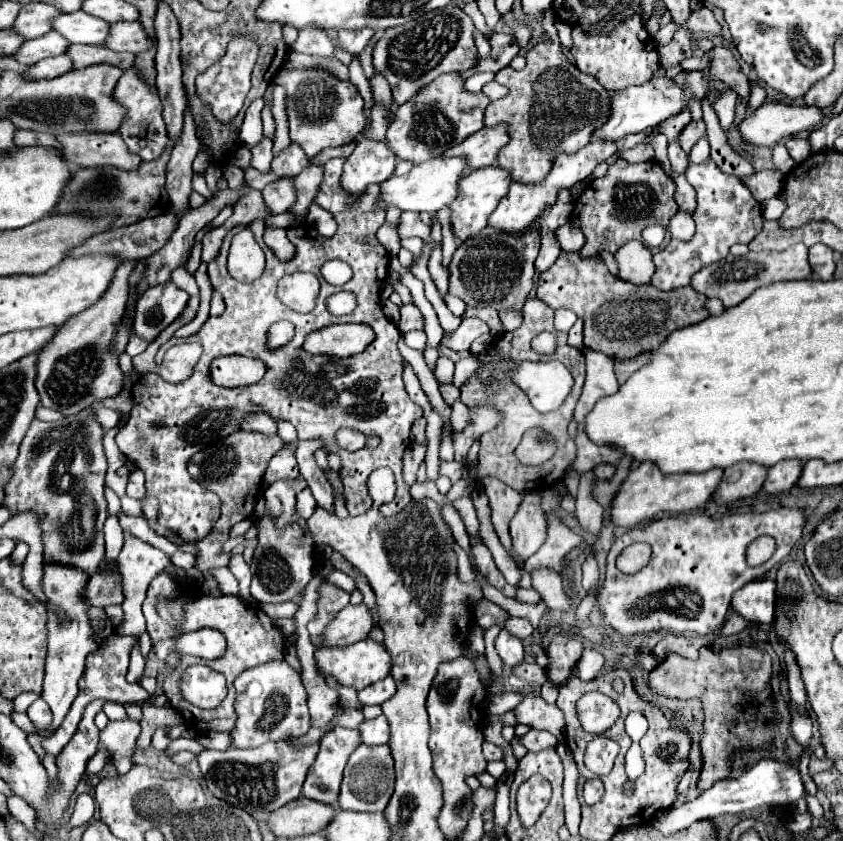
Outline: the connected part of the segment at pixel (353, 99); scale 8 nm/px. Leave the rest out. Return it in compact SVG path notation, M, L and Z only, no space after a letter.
M282 67L274 77L276 85L282 85L288 93L288 121L290 139L300 143L308 157L318 155L326 147L340 147L352 143L364 129L364 99L352 83L342 83L334 75L322 69L286 69Z

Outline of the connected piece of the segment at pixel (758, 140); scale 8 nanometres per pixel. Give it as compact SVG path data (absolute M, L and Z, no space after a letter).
M764 103L750 117L746 117L738 125L738 129L744 143L758 147L774 147L782 139L816 127L822 119L824 115L816 107Z

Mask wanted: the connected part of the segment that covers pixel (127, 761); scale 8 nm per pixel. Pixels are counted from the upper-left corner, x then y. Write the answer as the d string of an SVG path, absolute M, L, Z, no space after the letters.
M132 719L110 721L104 731L100 731L100 743L112 751L112 761L118 773L131 769L131 757L140 735L140 725Z

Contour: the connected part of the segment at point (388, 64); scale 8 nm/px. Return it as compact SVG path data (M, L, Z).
M446 5L446 9L424 13L422 17L418 17L418 21L382 31L374 47L374 67L388 79L394 101L398 105L404 105L438 75L474 67L478 55L478 49L474 45L474 29L476 27L472 19L462 9Z

